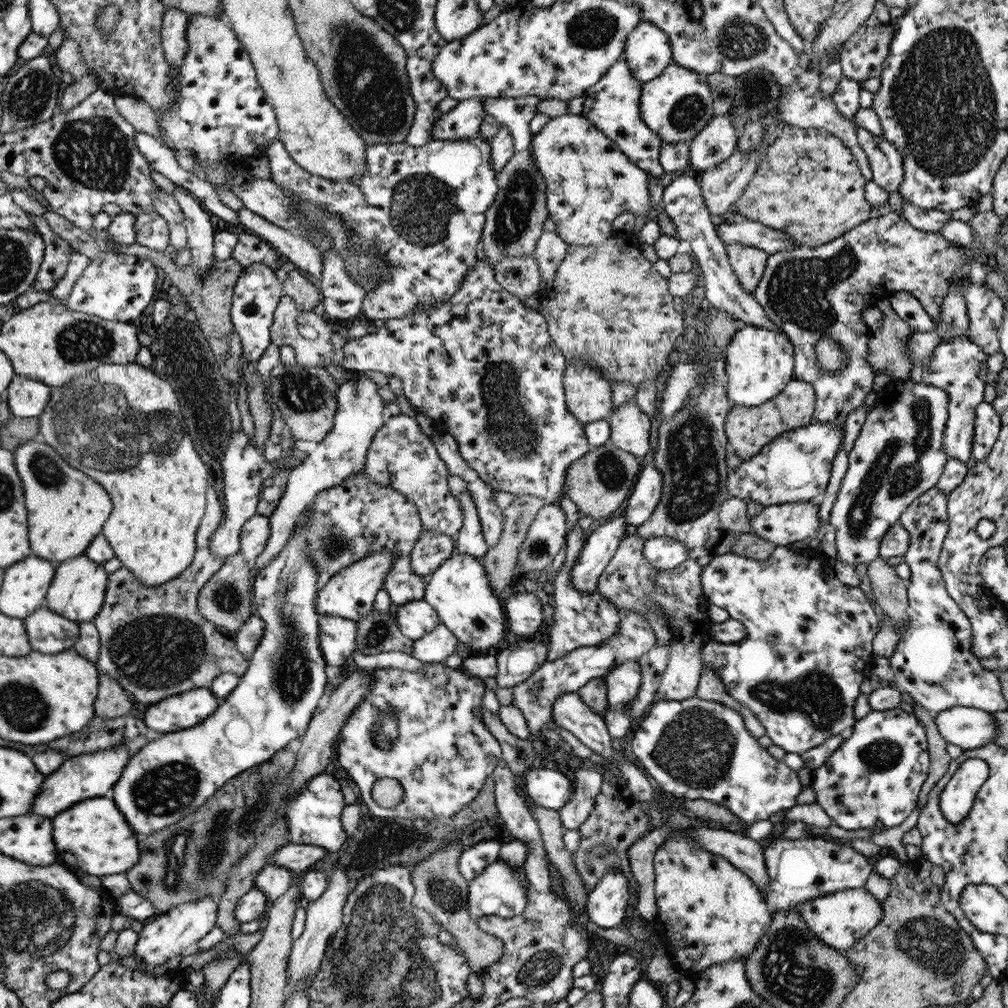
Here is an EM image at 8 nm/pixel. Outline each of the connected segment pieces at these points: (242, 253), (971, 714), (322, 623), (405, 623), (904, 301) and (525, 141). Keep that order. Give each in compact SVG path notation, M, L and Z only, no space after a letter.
M239 233L236 247L232 249L232 258L240 262L242 269L255 263L262 263L276 271L282 266L276 250L268 246L268 241L258 238L258 235Z
M953 707L935 718L940 736L964 751L974 750L992 743L998 736L998 723L994 715L978 708Z
M322 615L319 620L320 648L328 665L341 666L356 650L357 622L338 615Z
M424 599L397 606L394 614L402 634L412 640L422 638L441 623L438 613Z
M900 290L900 292L894 292L889 301L896 314L915 331L932 332L935 330L934 322L914 294Z
M524 95L516 98L482 97L482 106L486 114L494 116L499 123L510 129L514 152L530 146L533 138L530 132L530 120L537 114L538 104L544 98L536 95Z

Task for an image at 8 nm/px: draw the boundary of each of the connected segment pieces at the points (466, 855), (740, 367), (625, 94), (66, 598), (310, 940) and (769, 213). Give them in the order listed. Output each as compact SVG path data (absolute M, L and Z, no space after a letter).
M486 840L463 851L458 865L462 876L468 881L476 878L488 865L498 859L500 848L502 848L500 842Z
M740 325L738 330L735 332L734 338L729 342L728 346L724 350L726 354L724 367L725 367L725 373L728 377L727 379L727 387L726 389L726 395L727 398L732 400L730 408L734 407L734 405L744 405L744 406L758 406L780 394L782 390L784 390L784 387L793 379L794 377L794 364L795 364L795 352L793 344L790 342L790 339L785 335L781 330L768 330L762 327L755 327L752 325Z
M622 53L622 57L605 72L604 77L582 96L583 110L581 114L596 125L612 142L616 143L628 159L646 172L649 177L659 177L664 173L659 161L661 146L664 142L658 137L658 133L648 128L640 115L642 86L643 83L637 80L630 71L626 57Z
M81 555L57 564L56 567L55 578L52 579L51 587L48 589L44 606L77 623L94 620L100 610L103 610L102 600L108 578L104 566Z
M336 865L332 869L330 881L327 882L324 893L315 902L304 903L306 909L306 928L302 936L291 947L288 958L288 971L290 969L289 973L291 976L288 973L288 986L295 986L298 982L303 982L309 974L316 974L319 970L322 957L326 953L325 951L331 936L342 927L344 905L346 905L346 902L349 900L348 896L351 894L348 886L350 886L350 879L346 875L346 871Z
M784 125L782 126L782 136L778 137L773 144L768 145L762 160L760 160L758 164L758 168L756 168L756 172L754 172L752 180L748 182L745 191L739 196L738 200L736 200L735 206L739 219L746 221L750 220L768 228L786 231L786 233L792 235L792 239L794 239L794 243L796 243L797 246L804 245L808 247L818 247L842 236L845 232L854 229L856 226L859 226L861 223L870 219L872 206L864 197L864 186L866 186L867 181L868 180L866 180L866 177L862 174L860 167L858 166L856 157L852 154L852 151L838 139L838 137L822 129L803 129L794 125Z

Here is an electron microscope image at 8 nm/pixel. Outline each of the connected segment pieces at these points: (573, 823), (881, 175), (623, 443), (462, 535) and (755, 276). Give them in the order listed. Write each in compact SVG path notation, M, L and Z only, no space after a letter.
M583 767L576 770L574 778L572 796L558 810L562 826L566 830L578 830L584 820L590 816L603 783L602 775L592 768Z
M858 126L856 134L860 147L868 157L871 180L888 193L898 191L898 186L904 179L903 158L898 149L883 134L874 136Z
M635 401L618 406L609 415L608 422L611 429L610 442L614 443L614 446L640 459L648 454L652 422Z
M450 474L447 482L464 514L462 527L454 537L455 550L460 555L481 559L487 554L490 546L486 544L484 532L482 532L478 509L470 497L467 485L460 476Z
M728 243L726 250L730 266L738 276L740 285L754 294L754 289L758 287L766 269L769 254L752 245L742 243Z

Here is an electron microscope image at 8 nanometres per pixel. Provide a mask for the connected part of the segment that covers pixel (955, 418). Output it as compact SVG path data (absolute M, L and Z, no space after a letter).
M965 336L956 337L952 342L942 343L932 351L930 362L913 365L908 378L918 384L934 385L948 393L948 419L943 435L943 448L949 458L966 463L971 455L975 436L974 408L984 400L986 388L987 354L982 348Z

